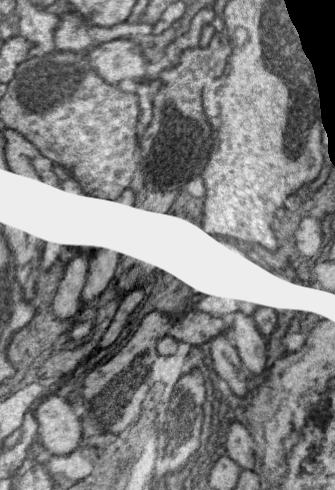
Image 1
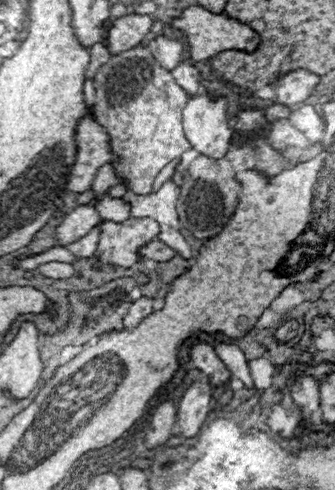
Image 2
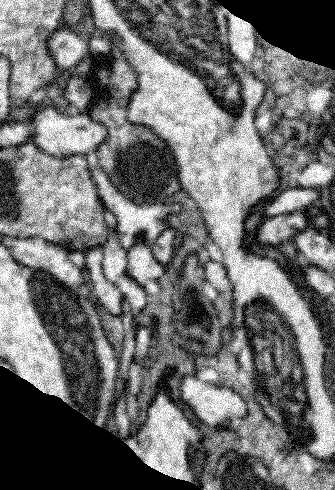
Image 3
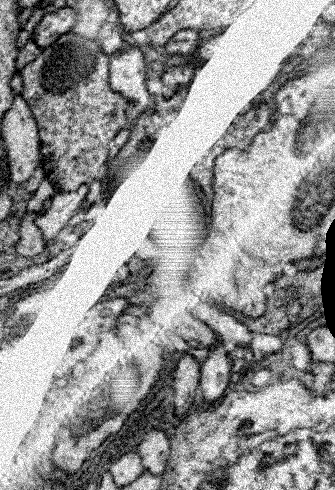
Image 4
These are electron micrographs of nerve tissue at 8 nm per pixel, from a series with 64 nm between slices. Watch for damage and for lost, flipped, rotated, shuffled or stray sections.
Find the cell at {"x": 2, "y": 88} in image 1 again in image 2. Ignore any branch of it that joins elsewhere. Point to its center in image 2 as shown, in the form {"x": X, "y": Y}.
{"x": 100, "y": 54}

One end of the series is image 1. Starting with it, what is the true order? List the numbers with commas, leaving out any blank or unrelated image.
1, 4, 3, 2

